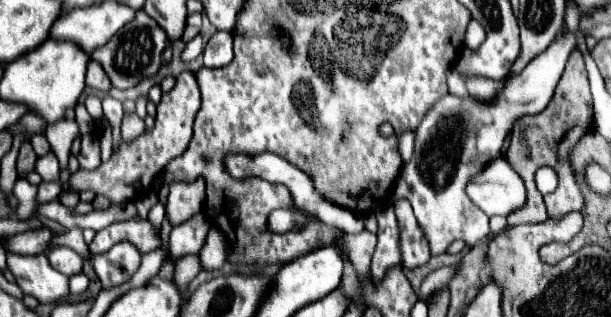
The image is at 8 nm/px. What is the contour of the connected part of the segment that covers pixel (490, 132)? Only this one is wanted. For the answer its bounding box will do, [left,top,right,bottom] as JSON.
[392,30,576,254]

